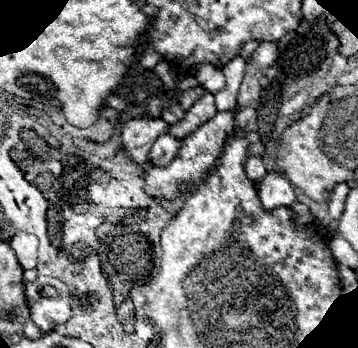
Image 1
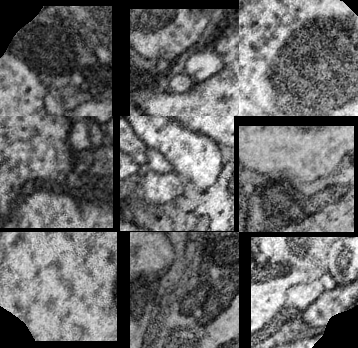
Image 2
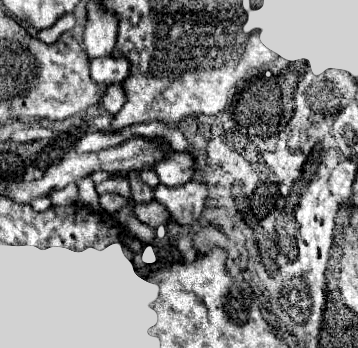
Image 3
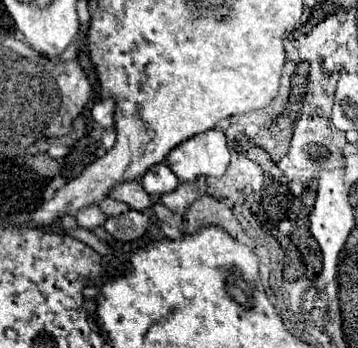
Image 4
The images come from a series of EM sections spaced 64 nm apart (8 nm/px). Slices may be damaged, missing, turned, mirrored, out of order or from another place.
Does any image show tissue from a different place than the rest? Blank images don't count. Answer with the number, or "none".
none

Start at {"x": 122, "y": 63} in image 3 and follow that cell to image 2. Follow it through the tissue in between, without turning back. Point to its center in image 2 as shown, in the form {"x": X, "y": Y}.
{"x": 204, "y": 64}

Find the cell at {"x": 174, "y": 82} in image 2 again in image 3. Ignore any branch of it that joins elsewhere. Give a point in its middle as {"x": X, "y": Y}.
{"x": 114, "y": 101}

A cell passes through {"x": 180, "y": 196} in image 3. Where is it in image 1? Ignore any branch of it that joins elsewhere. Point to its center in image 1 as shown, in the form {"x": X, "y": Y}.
{"x": 138, "y": 136}

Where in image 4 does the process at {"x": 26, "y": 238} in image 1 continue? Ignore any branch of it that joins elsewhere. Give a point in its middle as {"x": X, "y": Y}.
{"x": 355, "y": 172}

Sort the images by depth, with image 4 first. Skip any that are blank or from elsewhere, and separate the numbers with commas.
4, 2, 1, 3

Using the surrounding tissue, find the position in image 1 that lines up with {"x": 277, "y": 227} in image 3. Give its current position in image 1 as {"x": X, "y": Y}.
{"x": 46, "y": 171}

